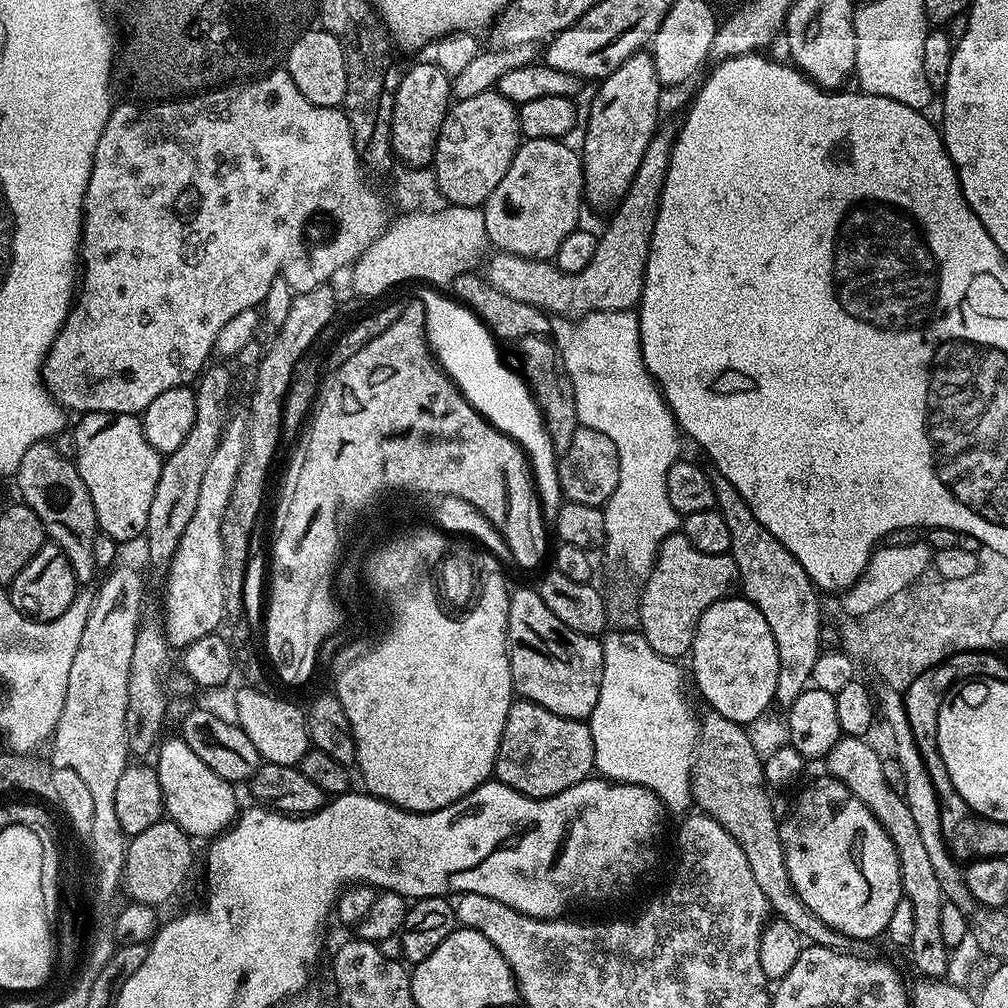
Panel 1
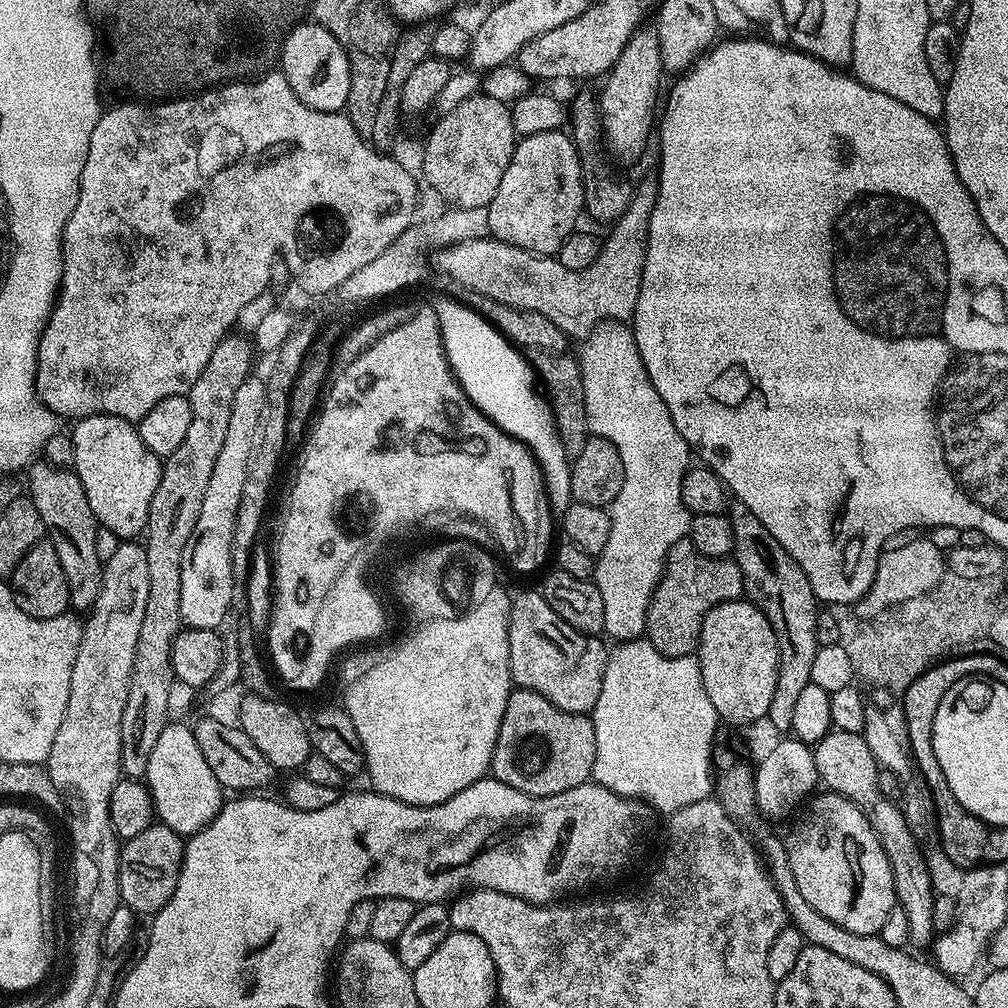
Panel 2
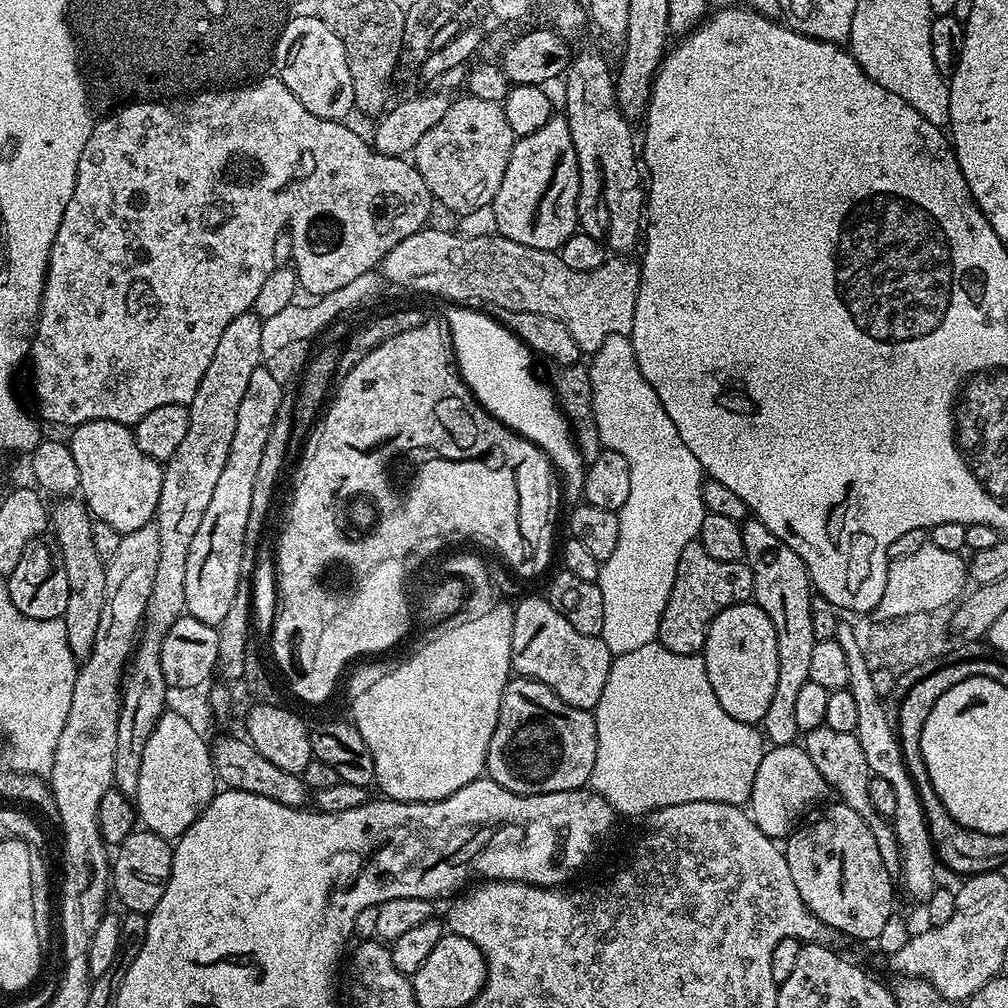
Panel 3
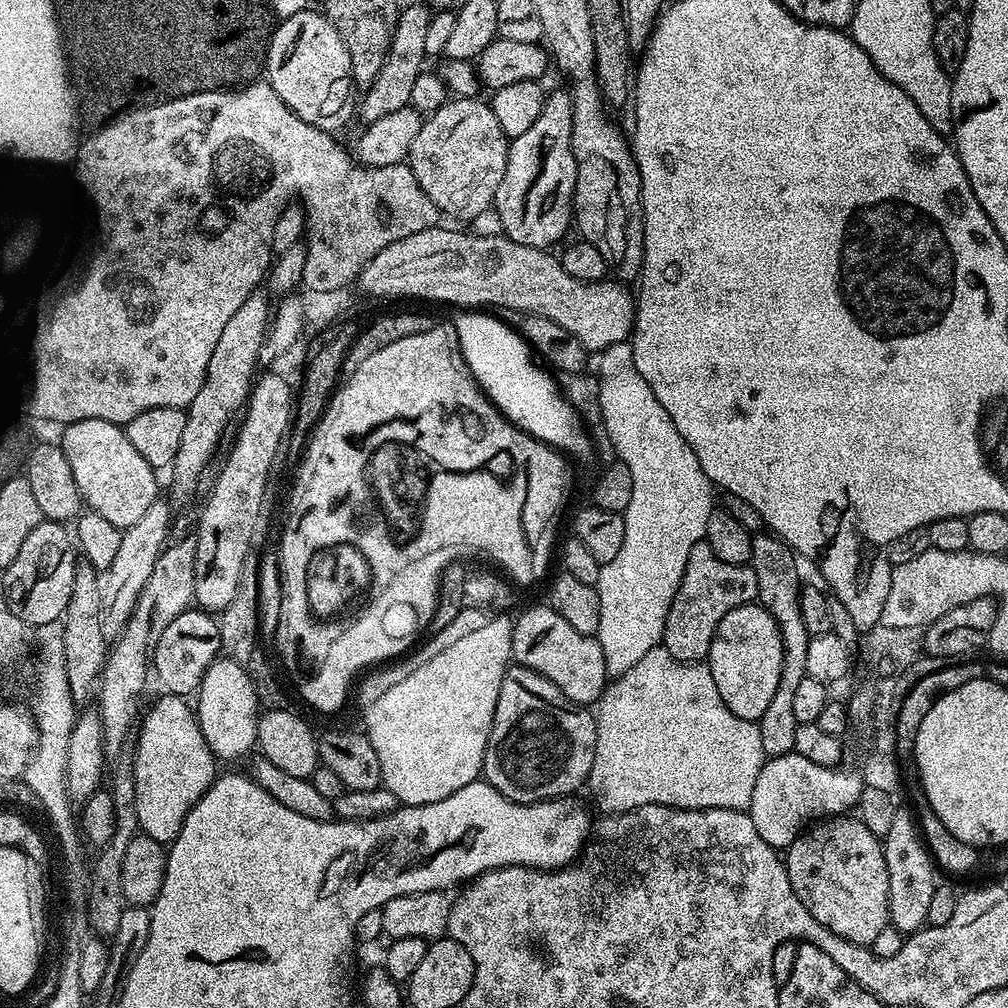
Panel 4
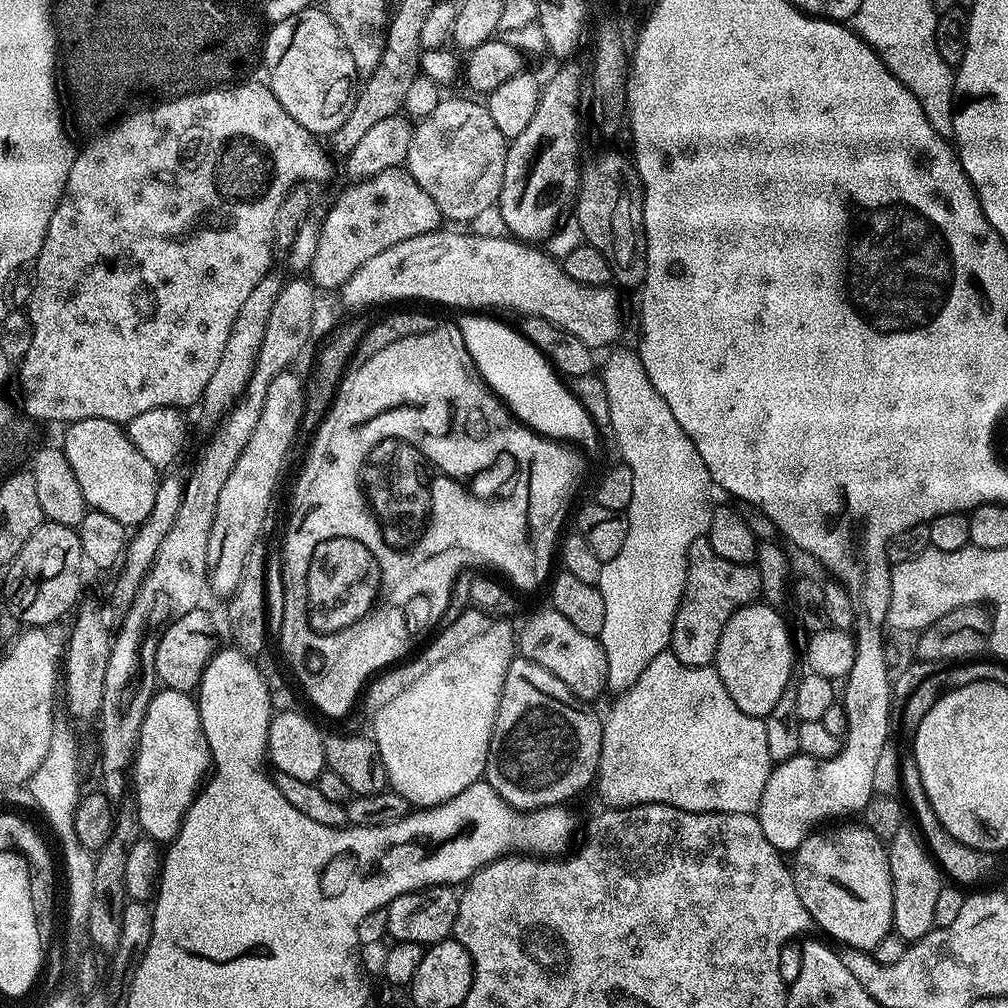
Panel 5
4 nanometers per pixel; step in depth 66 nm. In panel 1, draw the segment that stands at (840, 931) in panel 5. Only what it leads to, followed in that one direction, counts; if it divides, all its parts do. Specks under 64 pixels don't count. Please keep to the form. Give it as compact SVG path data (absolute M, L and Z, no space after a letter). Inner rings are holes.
M823 779L817 784L810 785L809 788L802 789L800 797L796 800L796 805L792 808L792 813L786 818L783 817L780 837L784 843L784 853L786 854L786 870L790 870L790 882L794 882L794 890L798 894L798 898L802 898L802 902L806 902L806 906L810 910L814 910L814 914L818 914L818 918L822 918L822 922L826 922L826 926L838 930L843 936L850 937L854 942L872 940L879 932L880 935L887 933L890 914L894 914L894 906L898 906L898 902L902 899L898 854L894 850L894 842L890 842L886 830L876 821L874 814L870 814L867 806L841 780Z

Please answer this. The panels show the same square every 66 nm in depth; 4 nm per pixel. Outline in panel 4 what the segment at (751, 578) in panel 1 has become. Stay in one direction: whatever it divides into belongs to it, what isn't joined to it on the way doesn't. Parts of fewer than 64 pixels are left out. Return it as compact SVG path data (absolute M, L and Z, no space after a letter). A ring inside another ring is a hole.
M756 534L752 537L752 559L750 561L754 574L758 578L758 600L764 605L764 609L771 614L774 622L780 631L782 638L782 650L784 658L782 660L782 674L778 680L778 690L774 690L774 698L770 698L770 706L766 706L766 714L758 721L760 733L762 734L762 750L765 757L787 756L795 753L794 734L796 733L796 719L794 718L794 694L797 687L802 682L802 678L807 676L806 654L808 641L810 639L806 630L806 622L802 622L802 610L800 609L800 589L802 581L796 573L797 557L791 548L775 534Z

